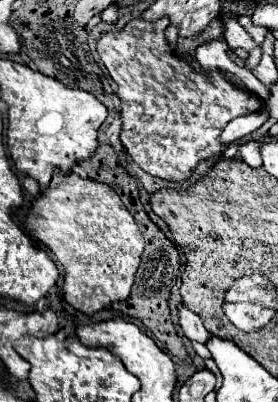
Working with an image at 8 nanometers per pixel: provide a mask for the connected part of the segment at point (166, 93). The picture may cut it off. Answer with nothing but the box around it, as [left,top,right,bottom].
[97,17,262,182]

